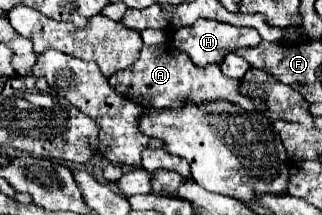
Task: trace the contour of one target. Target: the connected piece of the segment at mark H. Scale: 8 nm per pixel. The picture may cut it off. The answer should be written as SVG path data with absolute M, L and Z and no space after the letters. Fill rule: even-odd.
M199 20L191 26L179 28L173 34L175 48L185 52L191 58L191 62L195 62L195 66L201 66L201 68L209 64L221 64L229 52L237 52L239 48L255 48L259 42L261 38L255 28L235 28L231 24L223 24L215 20Z

